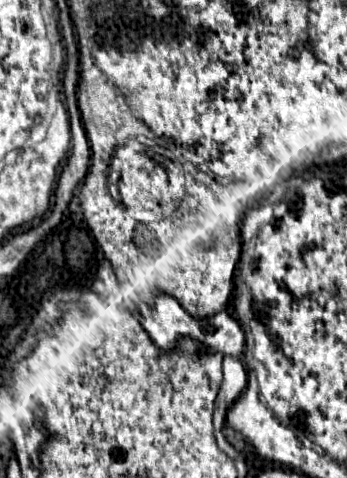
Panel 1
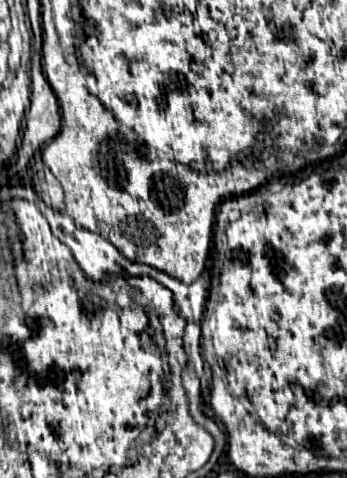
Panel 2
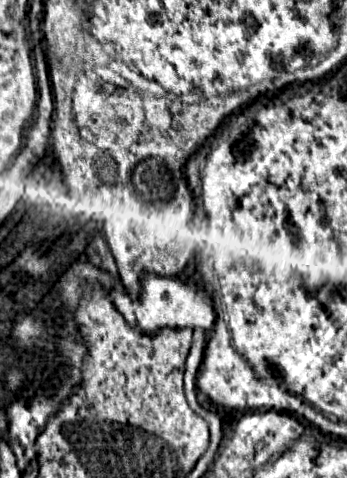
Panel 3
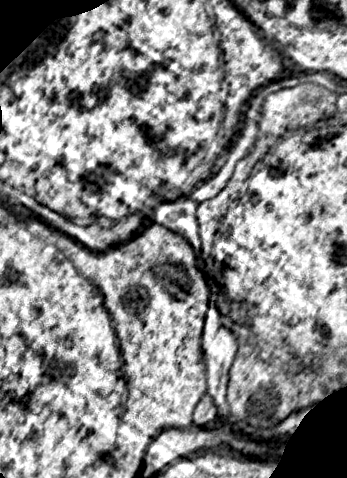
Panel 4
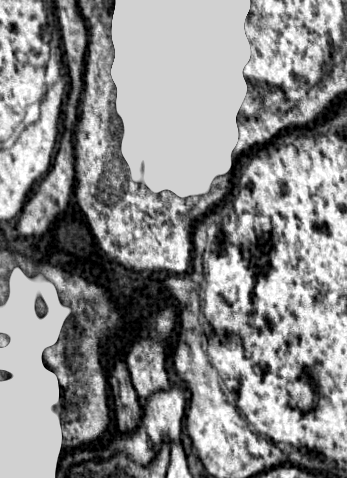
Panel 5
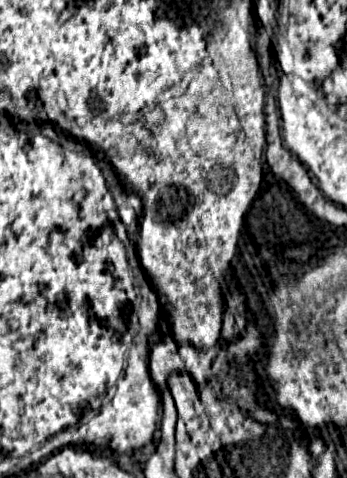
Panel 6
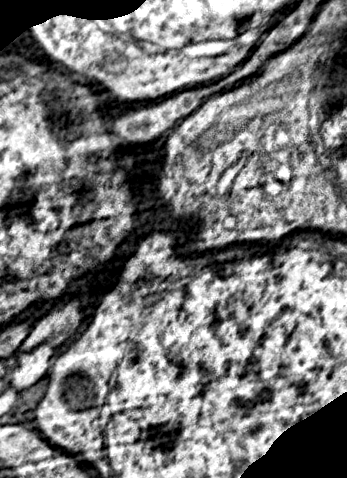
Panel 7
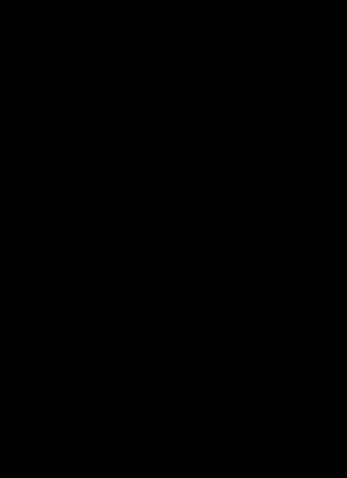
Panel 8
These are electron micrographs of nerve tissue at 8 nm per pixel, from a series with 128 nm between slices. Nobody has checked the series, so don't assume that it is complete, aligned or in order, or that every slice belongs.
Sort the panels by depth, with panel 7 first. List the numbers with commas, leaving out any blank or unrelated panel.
7, 5, 6, 3, 1, 2, 4

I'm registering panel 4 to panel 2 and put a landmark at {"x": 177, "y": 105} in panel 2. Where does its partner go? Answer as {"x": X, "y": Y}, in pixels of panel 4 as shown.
{"x": 64, "y": 353}

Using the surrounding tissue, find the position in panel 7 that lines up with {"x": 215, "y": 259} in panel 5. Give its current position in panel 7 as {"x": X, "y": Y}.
{"x": 205, "y": 279}

